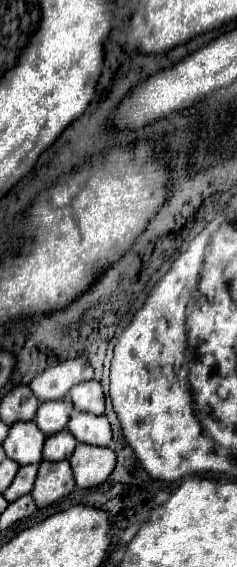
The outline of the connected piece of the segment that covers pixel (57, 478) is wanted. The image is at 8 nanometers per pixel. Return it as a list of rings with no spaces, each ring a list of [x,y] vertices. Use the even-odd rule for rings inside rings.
[[[68,459],[62,461],[42,461],[38,465],[38,475],[34,481],[32,497],[38,507],[46,507],[74,489],[74,475],[70,471]]]

